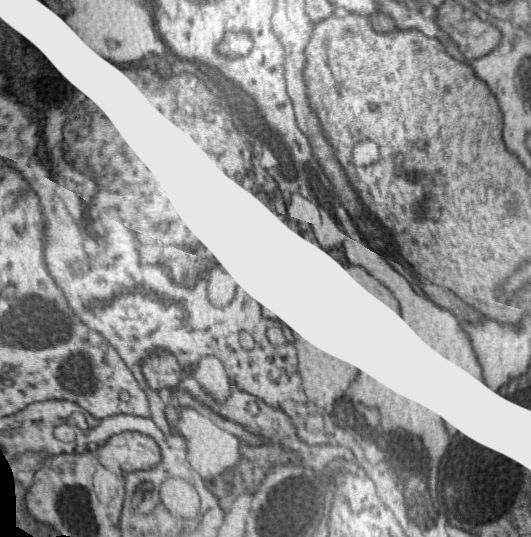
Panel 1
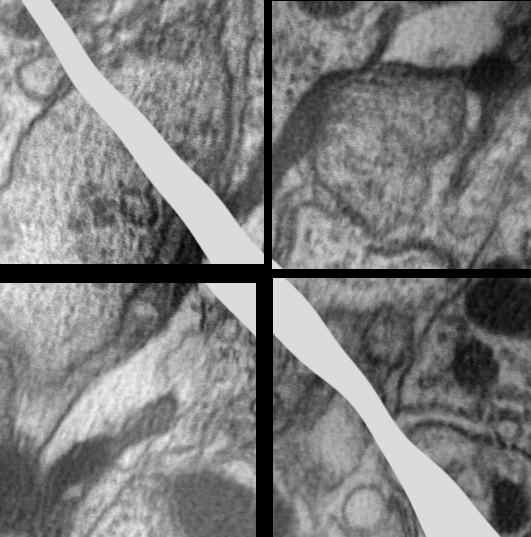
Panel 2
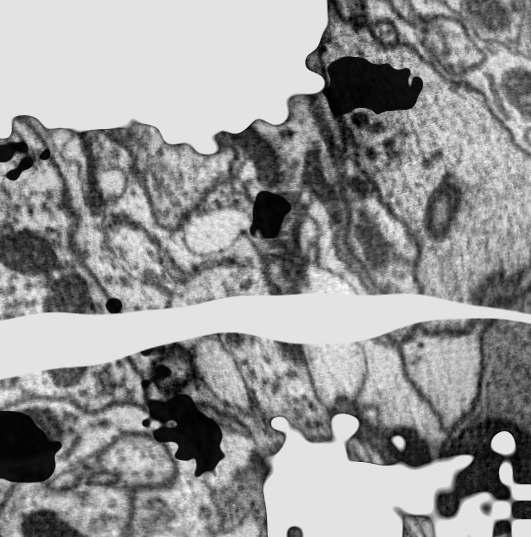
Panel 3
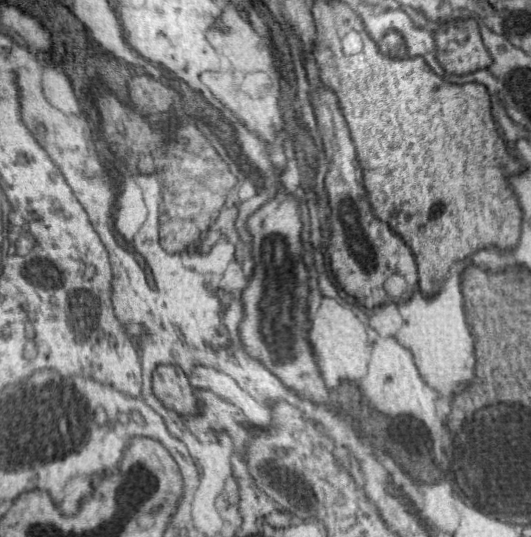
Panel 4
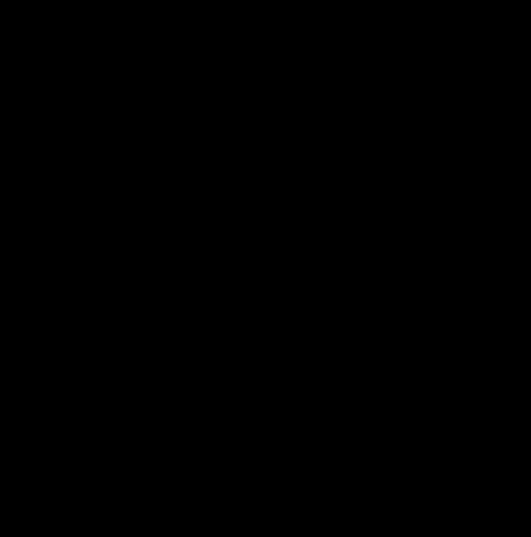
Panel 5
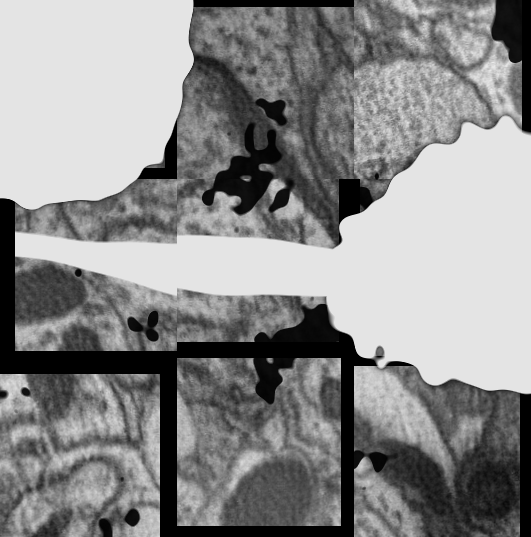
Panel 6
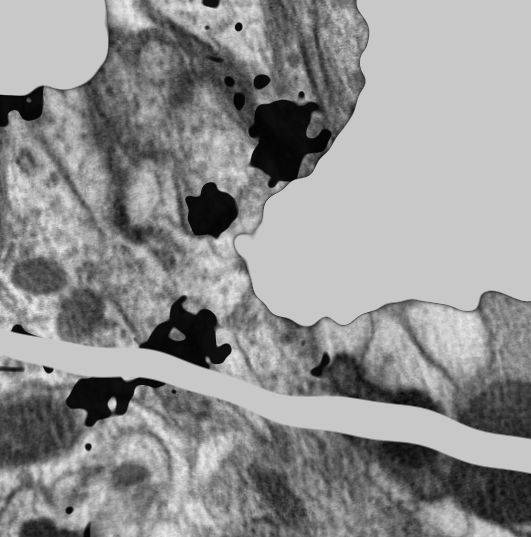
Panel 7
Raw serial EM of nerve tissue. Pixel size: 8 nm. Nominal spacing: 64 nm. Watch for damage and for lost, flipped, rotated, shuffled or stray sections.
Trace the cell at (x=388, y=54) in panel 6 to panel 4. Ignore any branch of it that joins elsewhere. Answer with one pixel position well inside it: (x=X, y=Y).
(x=391, y=44)

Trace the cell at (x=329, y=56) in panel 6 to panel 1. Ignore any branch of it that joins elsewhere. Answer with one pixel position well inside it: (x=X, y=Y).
(x=319, y=9)

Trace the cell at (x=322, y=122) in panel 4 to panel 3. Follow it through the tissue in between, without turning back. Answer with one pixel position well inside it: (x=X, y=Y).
(x=378, y=239)

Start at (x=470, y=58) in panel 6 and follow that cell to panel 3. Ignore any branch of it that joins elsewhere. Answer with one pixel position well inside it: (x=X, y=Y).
(x=448, y=41)

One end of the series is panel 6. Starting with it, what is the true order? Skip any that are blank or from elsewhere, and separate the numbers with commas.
6, 2, 1, 3, 7, 4

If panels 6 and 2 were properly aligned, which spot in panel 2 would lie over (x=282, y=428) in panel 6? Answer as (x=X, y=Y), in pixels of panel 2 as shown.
(x=206, y=439)

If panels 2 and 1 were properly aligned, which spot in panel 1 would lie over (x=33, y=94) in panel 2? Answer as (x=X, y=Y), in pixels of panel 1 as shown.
(x=486, y=56)

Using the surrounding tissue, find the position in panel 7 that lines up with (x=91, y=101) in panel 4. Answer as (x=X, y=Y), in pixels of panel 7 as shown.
(x=101, y=78)

